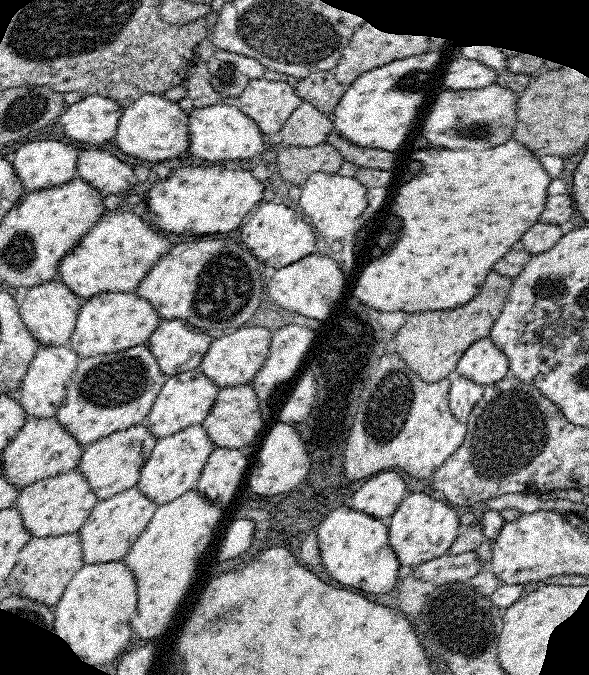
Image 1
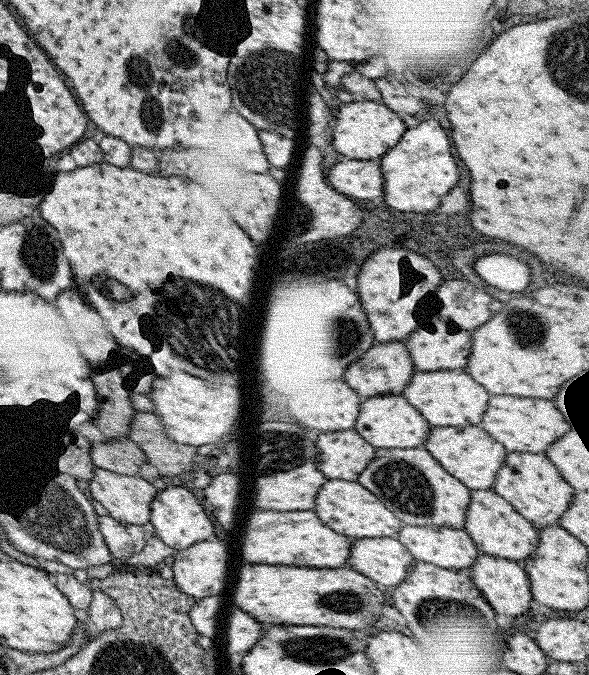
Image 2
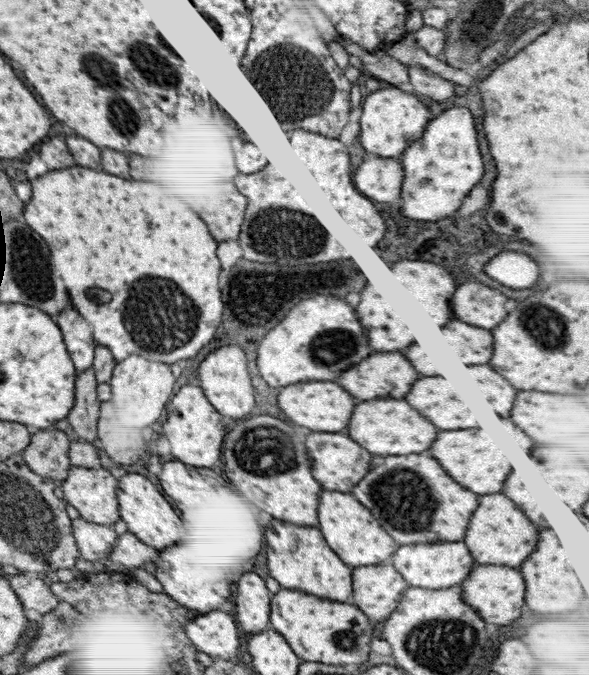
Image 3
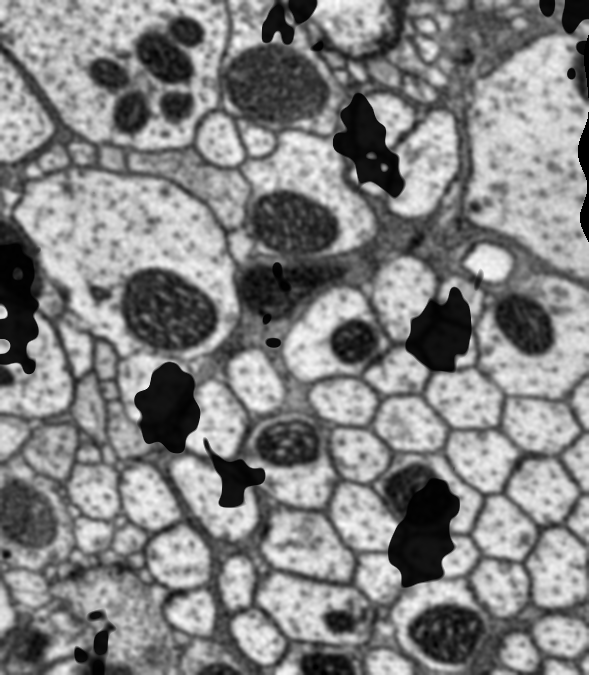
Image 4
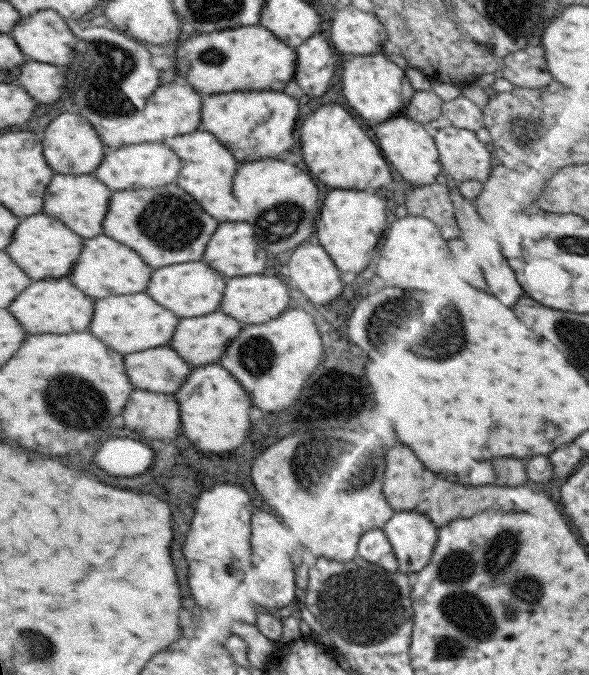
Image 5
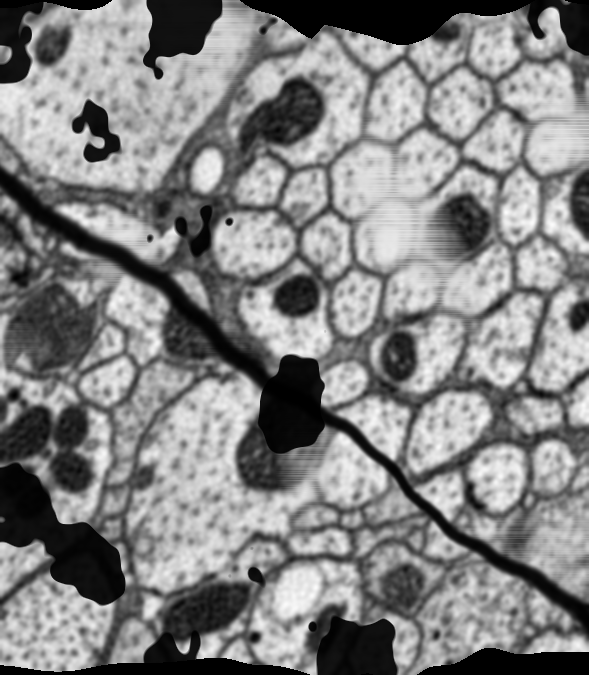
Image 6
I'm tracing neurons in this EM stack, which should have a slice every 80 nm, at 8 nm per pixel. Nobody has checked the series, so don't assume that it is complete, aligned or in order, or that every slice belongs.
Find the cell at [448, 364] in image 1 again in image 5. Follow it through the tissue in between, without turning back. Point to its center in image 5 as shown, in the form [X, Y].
[405, 483]

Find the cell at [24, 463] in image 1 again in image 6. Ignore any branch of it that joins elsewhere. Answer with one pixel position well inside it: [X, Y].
[497, 145]

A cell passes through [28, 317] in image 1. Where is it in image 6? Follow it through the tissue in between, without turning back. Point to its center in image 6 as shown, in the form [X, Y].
[540, 265]

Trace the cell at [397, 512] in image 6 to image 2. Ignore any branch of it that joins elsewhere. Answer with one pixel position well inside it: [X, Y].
[170, 456]

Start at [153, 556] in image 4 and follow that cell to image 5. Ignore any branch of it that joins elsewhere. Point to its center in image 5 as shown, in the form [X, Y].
[375, 86]

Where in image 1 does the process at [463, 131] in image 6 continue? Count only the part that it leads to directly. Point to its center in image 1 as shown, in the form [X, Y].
[59, 505]

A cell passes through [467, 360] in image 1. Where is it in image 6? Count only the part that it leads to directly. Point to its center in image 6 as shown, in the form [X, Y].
[106, 385]

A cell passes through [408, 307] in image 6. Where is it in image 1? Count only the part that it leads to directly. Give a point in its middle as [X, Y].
[178, 347]

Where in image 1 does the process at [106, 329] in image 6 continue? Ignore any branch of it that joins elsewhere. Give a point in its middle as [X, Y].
[463, 395]

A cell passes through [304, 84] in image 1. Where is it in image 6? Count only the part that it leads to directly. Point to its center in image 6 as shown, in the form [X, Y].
[391, 573]

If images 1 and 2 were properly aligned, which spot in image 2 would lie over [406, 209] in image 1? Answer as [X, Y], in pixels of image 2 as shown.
[155, 282]

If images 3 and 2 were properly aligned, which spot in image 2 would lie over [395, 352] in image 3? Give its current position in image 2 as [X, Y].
[392, 341]

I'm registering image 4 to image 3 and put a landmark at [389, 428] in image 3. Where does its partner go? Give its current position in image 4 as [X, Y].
[412, 426]

